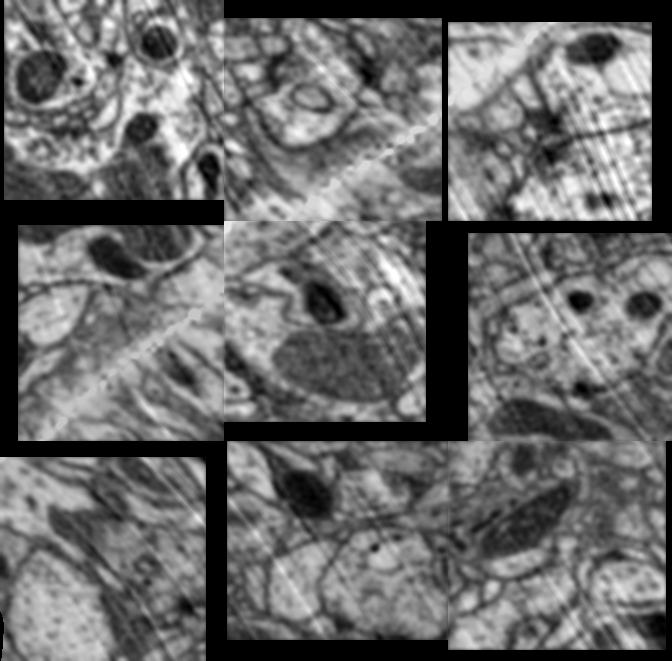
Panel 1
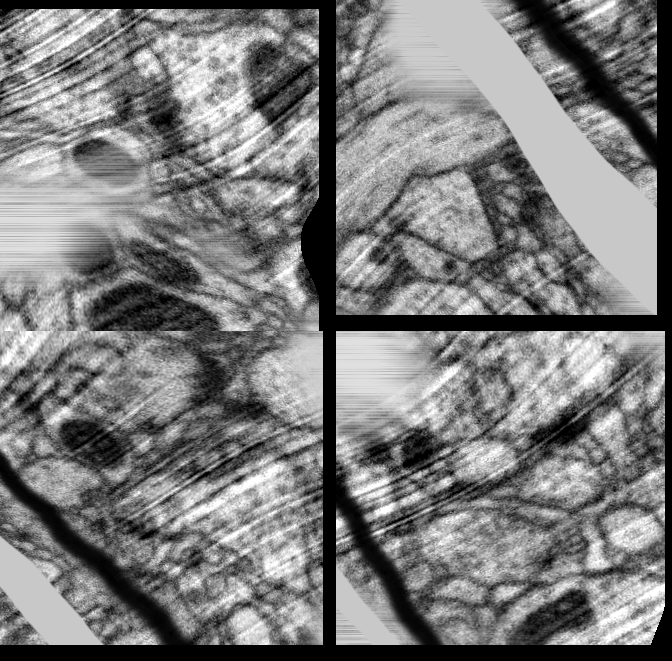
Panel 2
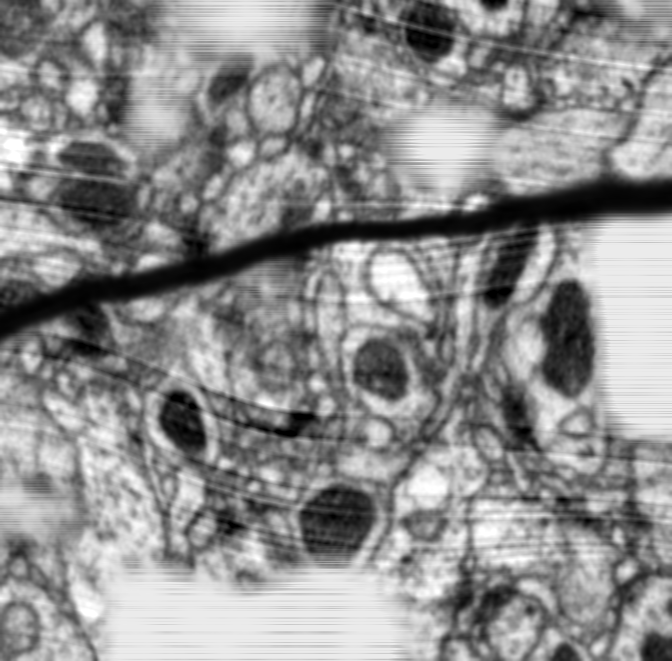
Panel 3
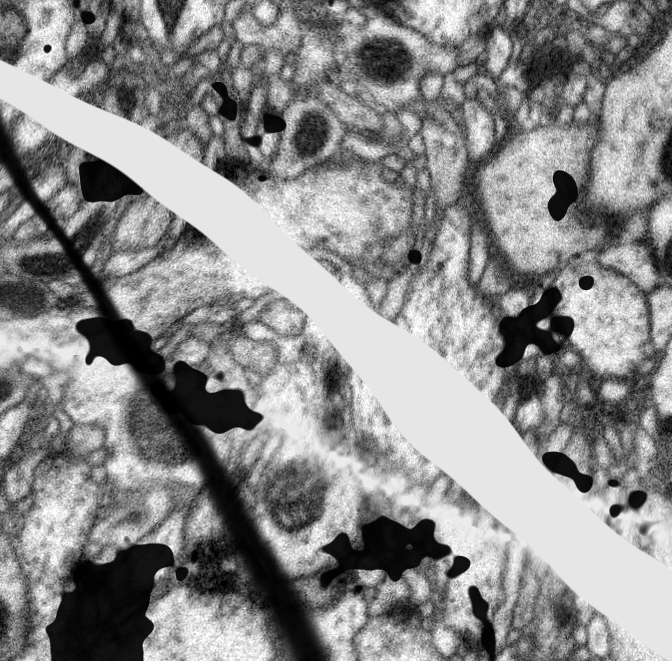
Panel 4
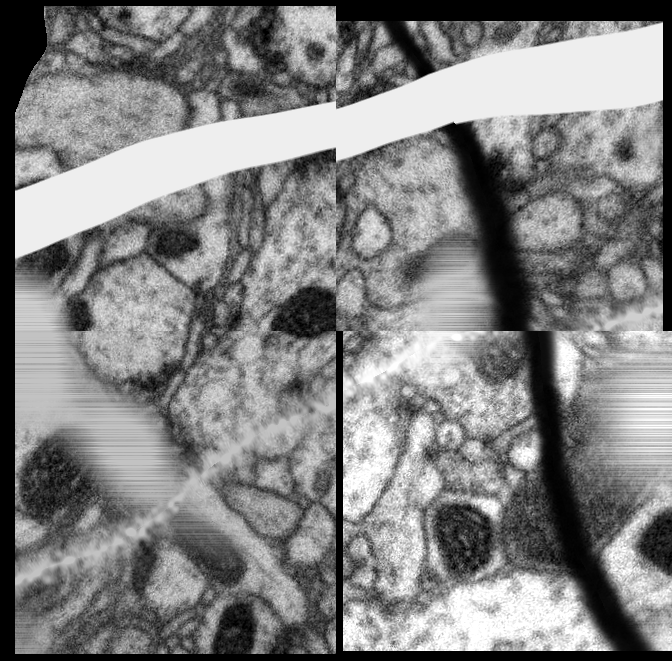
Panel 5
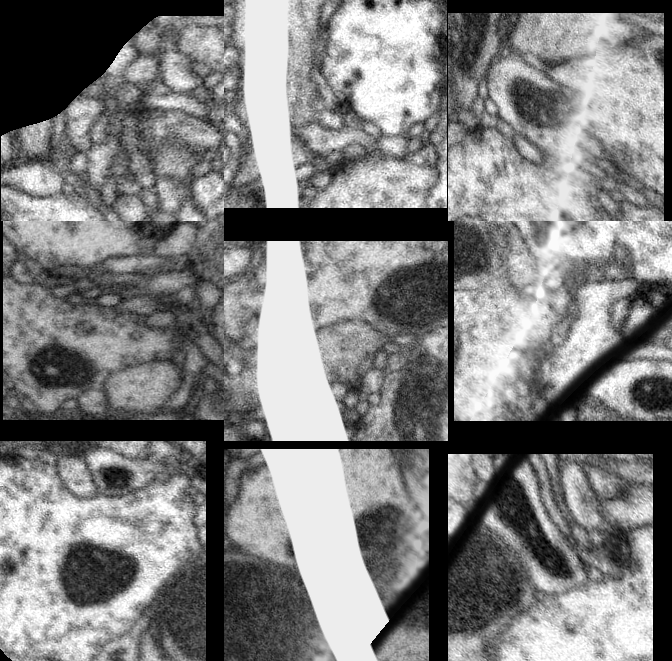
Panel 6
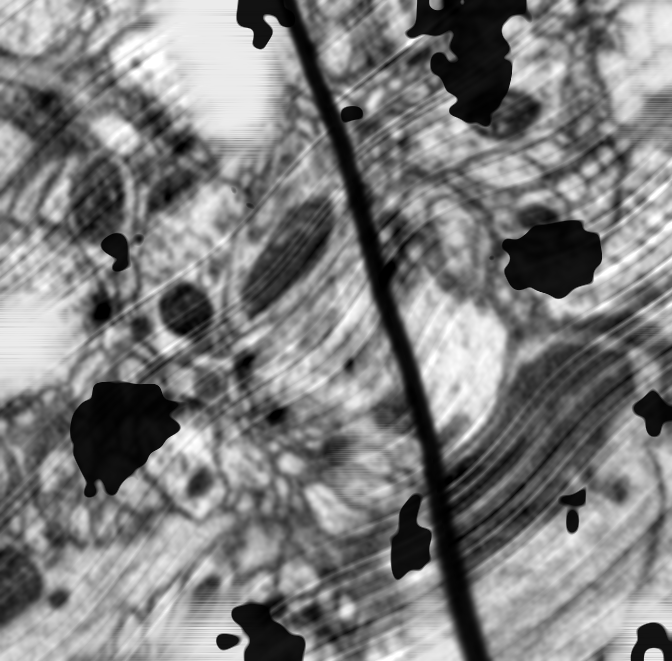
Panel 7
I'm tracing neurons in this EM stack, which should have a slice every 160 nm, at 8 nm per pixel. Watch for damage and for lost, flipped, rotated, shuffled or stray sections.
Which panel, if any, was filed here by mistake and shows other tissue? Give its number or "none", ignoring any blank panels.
1

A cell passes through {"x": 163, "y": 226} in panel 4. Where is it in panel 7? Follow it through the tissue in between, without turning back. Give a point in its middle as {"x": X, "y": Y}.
{"x": 505, "y": 171}

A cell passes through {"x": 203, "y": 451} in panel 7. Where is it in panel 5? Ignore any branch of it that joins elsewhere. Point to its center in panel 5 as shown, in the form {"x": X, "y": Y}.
{"x": 274, "y": 476}

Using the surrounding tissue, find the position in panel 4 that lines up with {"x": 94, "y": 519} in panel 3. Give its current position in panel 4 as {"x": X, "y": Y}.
{"x": 4, "y": 630}

